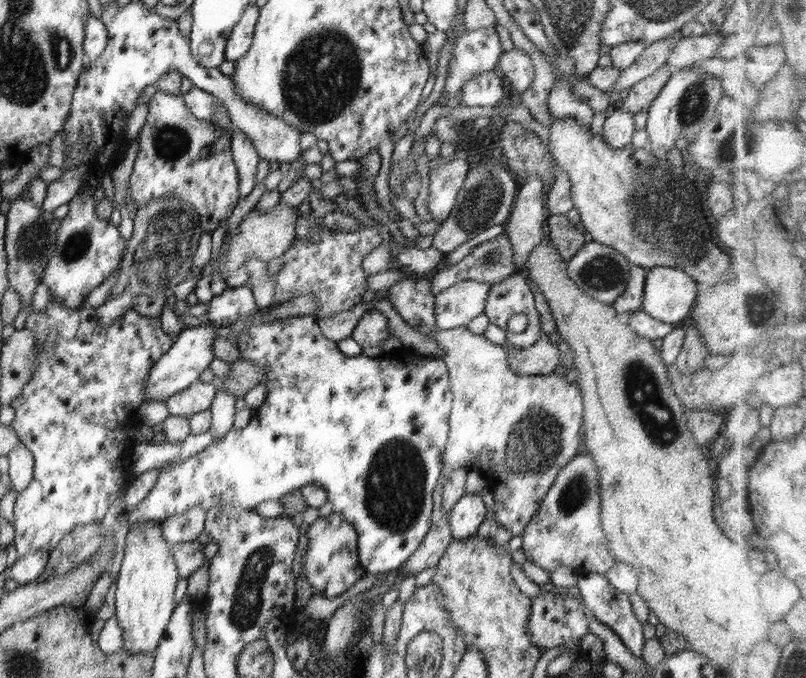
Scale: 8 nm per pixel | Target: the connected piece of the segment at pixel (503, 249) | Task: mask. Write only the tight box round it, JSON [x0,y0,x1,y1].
[431,235,518,296]

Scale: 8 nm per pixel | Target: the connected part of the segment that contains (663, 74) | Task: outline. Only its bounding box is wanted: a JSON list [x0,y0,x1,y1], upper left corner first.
[620,64,673,115]

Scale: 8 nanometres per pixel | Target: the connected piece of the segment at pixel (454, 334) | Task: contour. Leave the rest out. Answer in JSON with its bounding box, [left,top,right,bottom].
[437,327,583,536]

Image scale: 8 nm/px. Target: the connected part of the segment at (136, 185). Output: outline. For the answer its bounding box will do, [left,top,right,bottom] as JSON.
[130,90,238,232]

